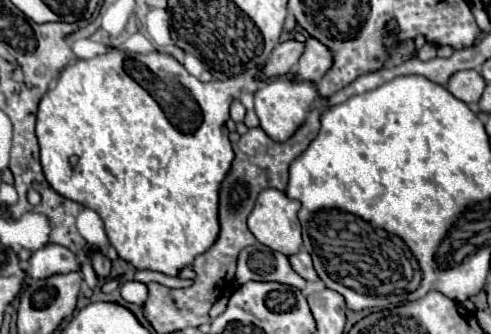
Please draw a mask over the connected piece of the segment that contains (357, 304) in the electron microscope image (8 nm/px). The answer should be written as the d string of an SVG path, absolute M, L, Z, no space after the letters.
M342 289L342 297L352 311L362 311L366 305L378 305L378 297L362 297L362 293L354 293L354 289Z

